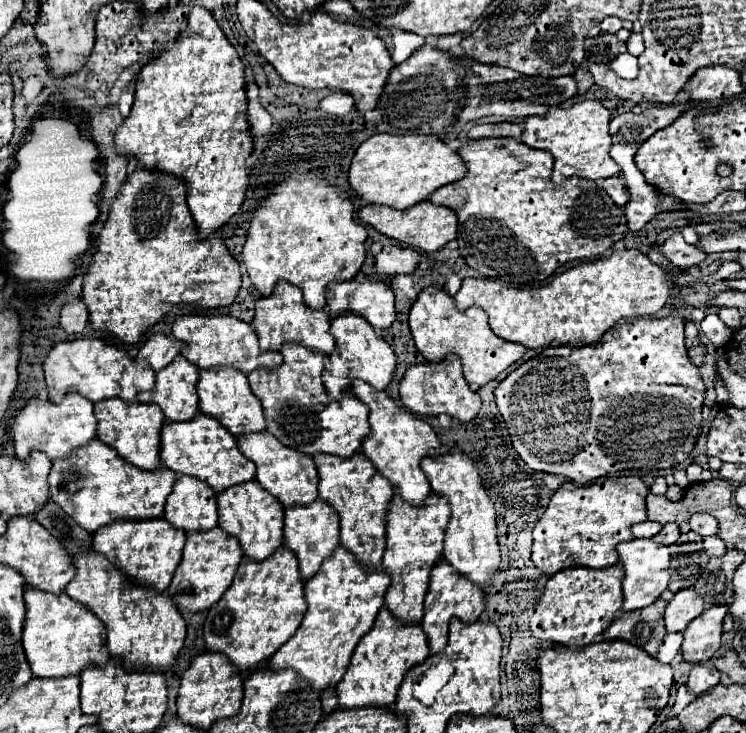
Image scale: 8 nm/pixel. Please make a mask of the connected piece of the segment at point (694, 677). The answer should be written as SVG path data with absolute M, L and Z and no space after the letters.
M697 664L691 668L687 690L693 692L695 696L701 696L701 694L713 690L719 684L719 678L721 678L721 672L715 666Z

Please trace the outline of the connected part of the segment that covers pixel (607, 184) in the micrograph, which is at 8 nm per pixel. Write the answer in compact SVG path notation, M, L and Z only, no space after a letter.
M613 176L613 178L609 178L609 180L603 180L605 192L613 198L613 202L617 202L617 206L625 206L627 200L629 200L629 190L627 190L627 194L625 194L625 192L621 190L621 184L625 186L623 178L617 178L617 176Z

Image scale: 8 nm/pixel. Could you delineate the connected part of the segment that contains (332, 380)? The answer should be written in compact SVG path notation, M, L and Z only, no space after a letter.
M343 312L335 316L331 320L329 332L337 342L335 350L329 354L329 364L323 370L323 384L329 396L339 398L343 392L351 390L351 382L357 378L369 382L377 390L385 390L395 372L395 354L393 348L383 340L383 336L379 336L373 326L355 312Z

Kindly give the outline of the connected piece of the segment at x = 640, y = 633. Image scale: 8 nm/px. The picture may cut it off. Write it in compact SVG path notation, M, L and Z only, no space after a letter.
M659 598L653 606L621 614L603 634L603 640L625 640L633 646L643 648L647 654L657 656L657 650L663 642L665 624L663 624L663 610L667 602Z

